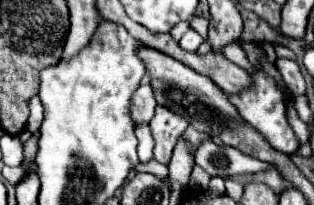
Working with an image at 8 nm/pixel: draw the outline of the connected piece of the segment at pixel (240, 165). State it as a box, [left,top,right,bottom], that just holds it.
[196,140,270,176]

